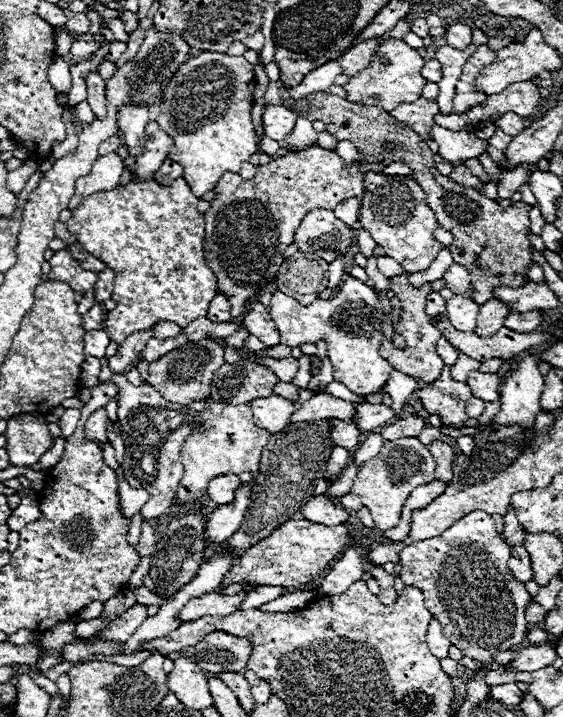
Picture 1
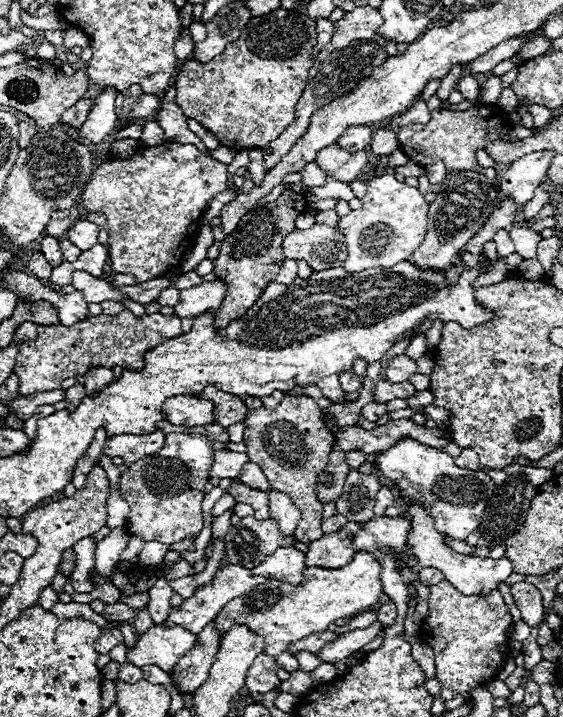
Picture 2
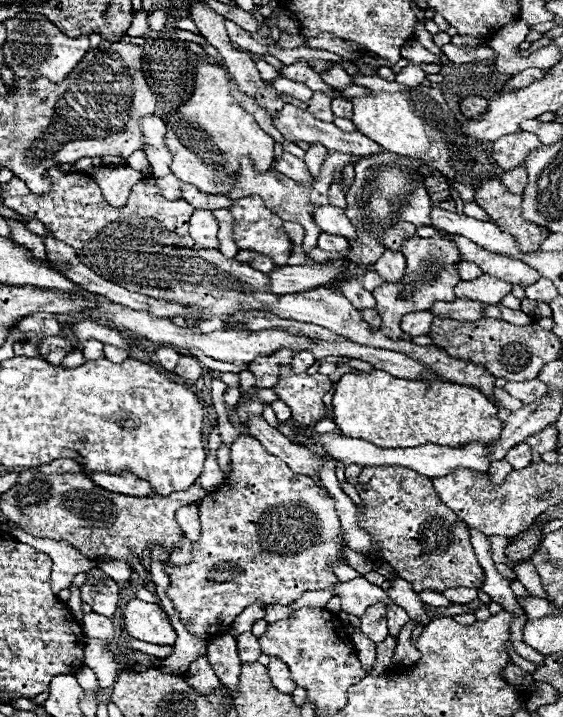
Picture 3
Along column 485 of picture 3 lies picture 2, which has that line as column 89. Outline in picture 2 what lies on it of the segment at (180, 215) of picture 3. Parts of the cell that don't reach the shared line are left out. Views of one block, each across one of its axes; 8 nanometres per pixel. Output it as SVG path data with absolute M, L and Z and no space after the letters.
M92 368L88 370L88 374L84 374L84 388L86 388L86 394L92 394L96 390L102 390L104 386L108 386L114 376L112 376L112 370L110 368Z

